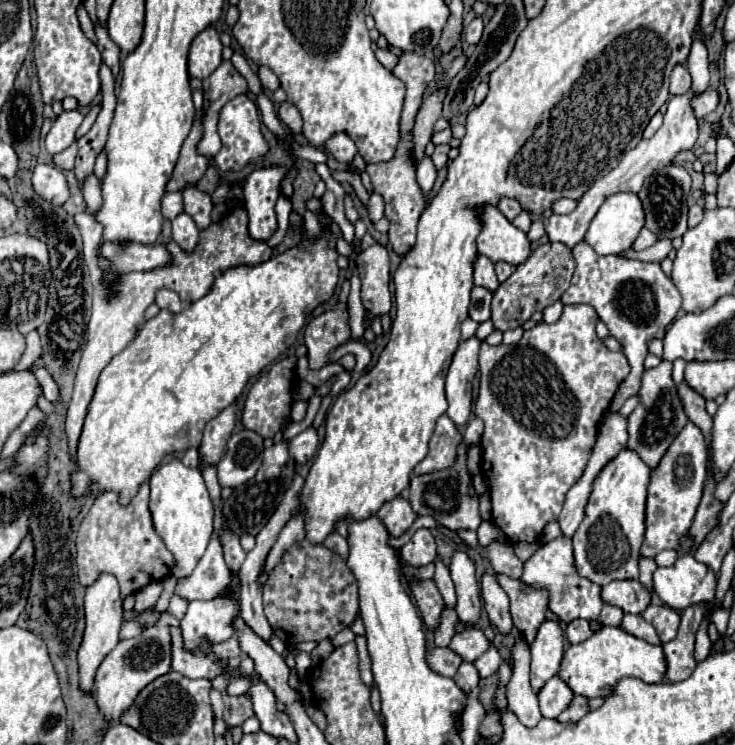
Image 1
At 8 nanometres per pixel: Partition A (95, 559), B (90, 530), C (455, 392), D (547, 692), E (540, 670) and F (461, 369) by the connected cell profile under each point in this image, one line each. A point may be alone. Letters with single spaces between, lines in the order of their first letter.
A B
C F
D
E

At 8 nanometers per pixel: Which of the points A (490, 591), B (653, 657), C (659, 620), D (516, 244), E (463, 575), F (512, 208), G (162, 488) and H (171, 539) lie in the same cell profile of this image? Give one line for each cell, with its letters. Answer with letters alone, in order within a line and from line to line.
A
B
C
D
E
F
G H

